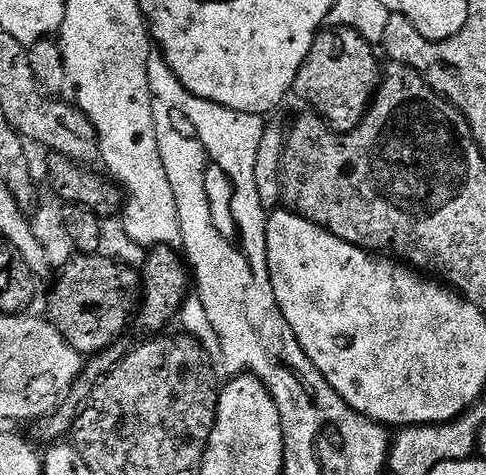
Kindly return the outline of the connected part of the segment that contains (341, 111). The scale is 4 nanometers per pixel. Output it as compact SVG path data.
M323 28L308 51L308 59L300 67L294 80L293 96L307 101L309 108L322 118L333 132L350 133L364 119L370 102L378 91L380 65L374 54L375 46L356 30Z

